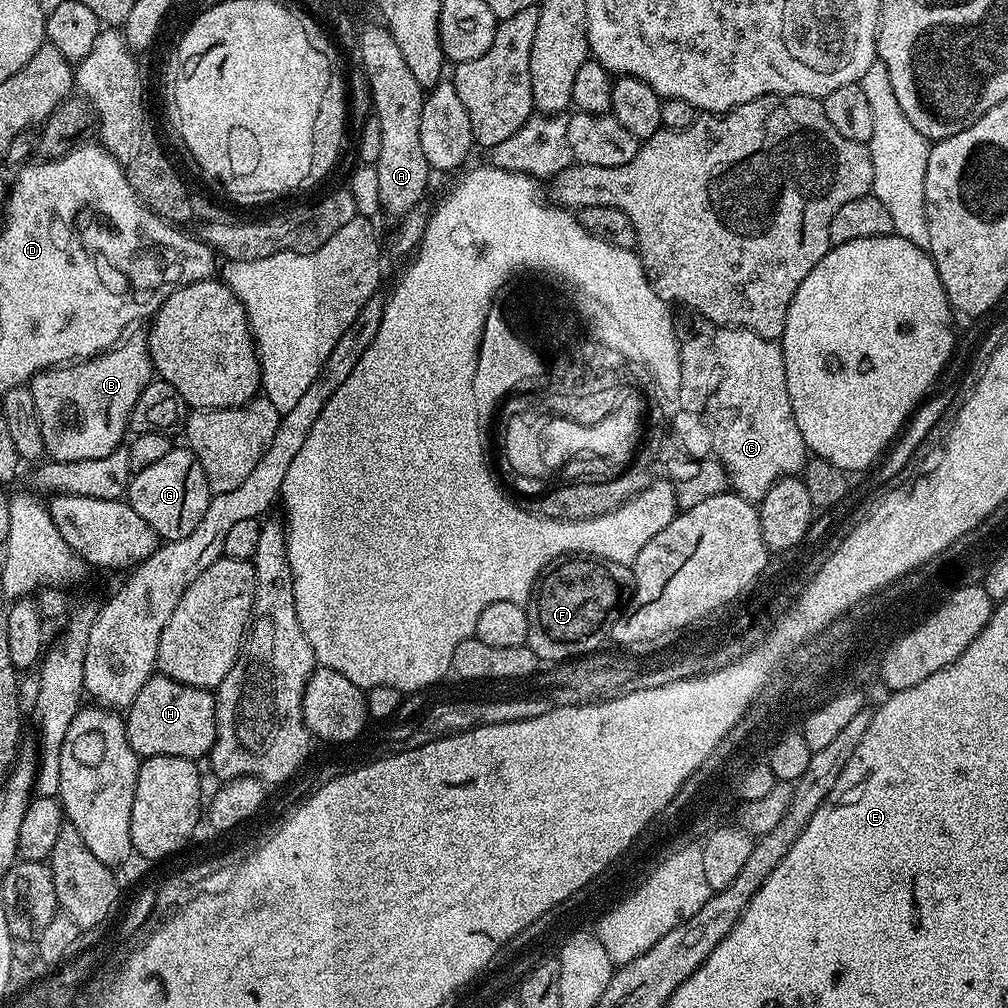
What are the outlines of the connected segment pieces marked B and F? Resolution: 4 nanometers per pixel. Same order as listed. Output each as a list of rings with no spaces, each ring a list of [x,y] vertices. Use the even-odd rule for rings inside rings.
[[[125,339],[116,345],[115,348],[108,349],[107,352],[100,353],[99,356],[93,356],[91,360],[82,360],[79,362],[69,362],[63,366],[49,368],[46,372],[40,372],[32,377],[30,387],[34,394],[34,406],[36,407],[36,420],[40,424],[40,437],[44,443],[44,451],[52,460],[85,460],[86,458],[106,458],[114,449],[121,447],[124,432],[129,431],[128,419],[134,410],[134,402],[138,402],[138,394],[147,384],[151,384],[154,379],[154,365],[152,359],[148,356],[148,345],[143,339],[131,340]]]
[[[568,558],[563,562],[557,563],[539,581],[534,595],[526,604],[528,613],[528,639],[526,646],[536,655],[537,661],[552,660],[548,662],[563,662],[577,656],[595,653],[603,645],[600,643],[603,642],[604,636],[606,640],[609,635],[612,621],[616,619],[618,609],[622,604],[622,599],[620,600],[620,584],[612,577],[611,571],[613,572],[613,569],[607,563],[601,562],[596,558]]]

